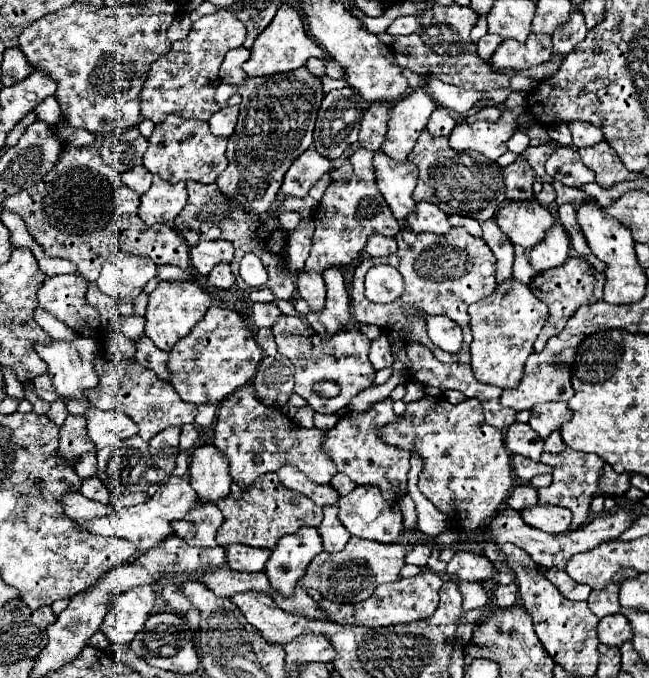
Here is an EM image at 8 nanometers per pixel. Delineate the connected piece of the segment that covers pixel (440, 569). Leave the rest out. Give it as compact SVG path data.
M433 549L431 557L429 557L429 561L427 561L427 567L429 567L429 569L433 569L437 575L443 575L443 573L445 573L445 565L447 565L447 563L439 559L439 553L441 553L439 549Z

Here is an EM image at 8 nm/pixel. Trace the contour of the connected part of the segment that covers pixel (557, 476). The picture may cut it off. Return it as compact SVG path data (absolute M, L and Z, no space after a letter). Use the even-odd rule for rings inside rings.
M565 449L563 453L543 453L541 455L541 463L549 465L553 471L553 483L547 487L547 489L539 489L537 491L537 497L539 497L539 503L551 503L551 505L561 505L561 507L567 507L571 513L573 513L573 523L569 527L569 531L575 531L579 529L581 525L585 525L591 517L591 511L589 511L589 503L591 499L595 497L597 493L597 485L599 485L599 477L601 477L601 471L603 471L603 465L605 461L597 455L589 455L589 453L579 453L579 451L573 451L573 449Z

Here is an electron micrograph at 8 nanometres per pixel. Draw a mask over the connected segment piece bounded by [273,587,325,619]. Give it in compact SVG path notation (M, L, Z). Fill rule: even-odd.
M297 587L297 595L293 595L293 599L277 599L277 595L273 595L273 599L287 613L301 615L307 619L325 619L325 613L321 611L319 603L313 601L303 587Z

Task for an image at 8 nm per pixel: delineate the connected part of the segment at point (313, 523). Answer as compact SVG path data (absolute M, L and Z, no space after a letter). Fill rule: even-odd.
M265 473L253 483L251 489L243 491L237 487L237 483L231 485L231 493L225 499L219 499L215 503L223 517L225 523L217 531L217 543L219 545L231 545L231 543L241 543L249 547L261 547L261 549L273 549L277 539L283 535L297 533L301 527L317 527L323 519L323 511L319 505L315 505L311 499L305 495L287 489L281 485L277 473Z

